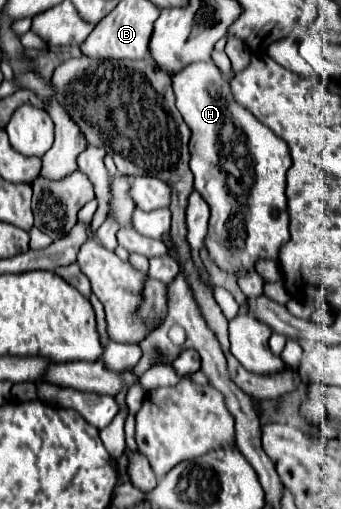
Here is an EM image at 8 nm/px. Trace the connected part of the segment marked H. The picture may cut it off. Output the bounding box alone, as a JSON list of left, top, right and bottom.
[172,62,292,274]

